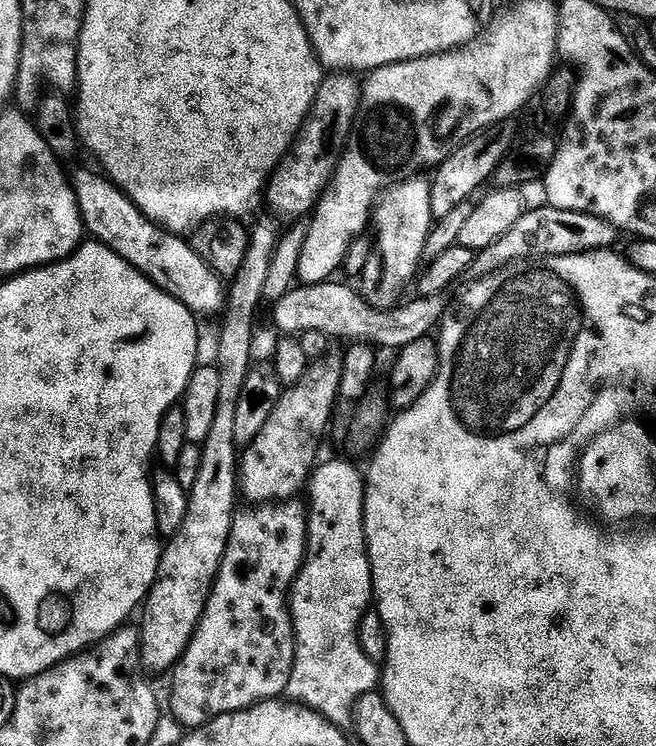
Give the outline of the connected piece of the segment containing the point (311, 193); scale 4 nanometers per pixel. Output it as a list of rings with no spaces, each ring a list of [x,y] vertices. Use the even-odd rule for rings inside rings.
[[[325,75],[324,81],[320,83],[321,93],[317,96],[312,111],[308,113],[290,154],[276,165],[276,171],[272,173],[266,185],[268,208],[274,215],[281,216],[282,219],[288,220],[287,222],[296,222],[307,217],[320,203],[324,189],[331,185],[336,174],[340,155],[352,134],[352,125],[356,123],[361,87],[361,81],[355,75]]]

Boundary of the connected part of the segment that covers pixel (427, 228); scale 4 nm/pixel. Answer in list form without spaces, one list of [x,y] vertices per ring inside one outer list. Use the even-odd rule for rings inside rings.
[[[413,178],[389,187],[377,201],[372,222],[374,228],[376,224],[379,256],[369,260],[366,268],[370,275],[363,278],[360,293],[368,304],[387,311],[399,303],[402,288],[415,279],[421,267],[424,246],[434,227],[431,183],[424,178]]]

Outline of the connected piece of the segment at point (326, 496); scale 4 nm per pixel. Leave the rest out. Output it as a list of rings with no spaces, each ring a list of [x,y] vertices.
[[[328,460],[312,469],[310,515],[308,516],[307,555],[299,576],[290,591],[290,613],[295,628],[296,663],[289,680],[287,697],[325,716],[345,730],[354,724],[354,709],[361,696],[378,684],[378,668],[360,649],[356,631],[368,604],[373,603],[372,563],[368,560],[368,540],[364,537],[364,489],[366,476],[348,460]]]

